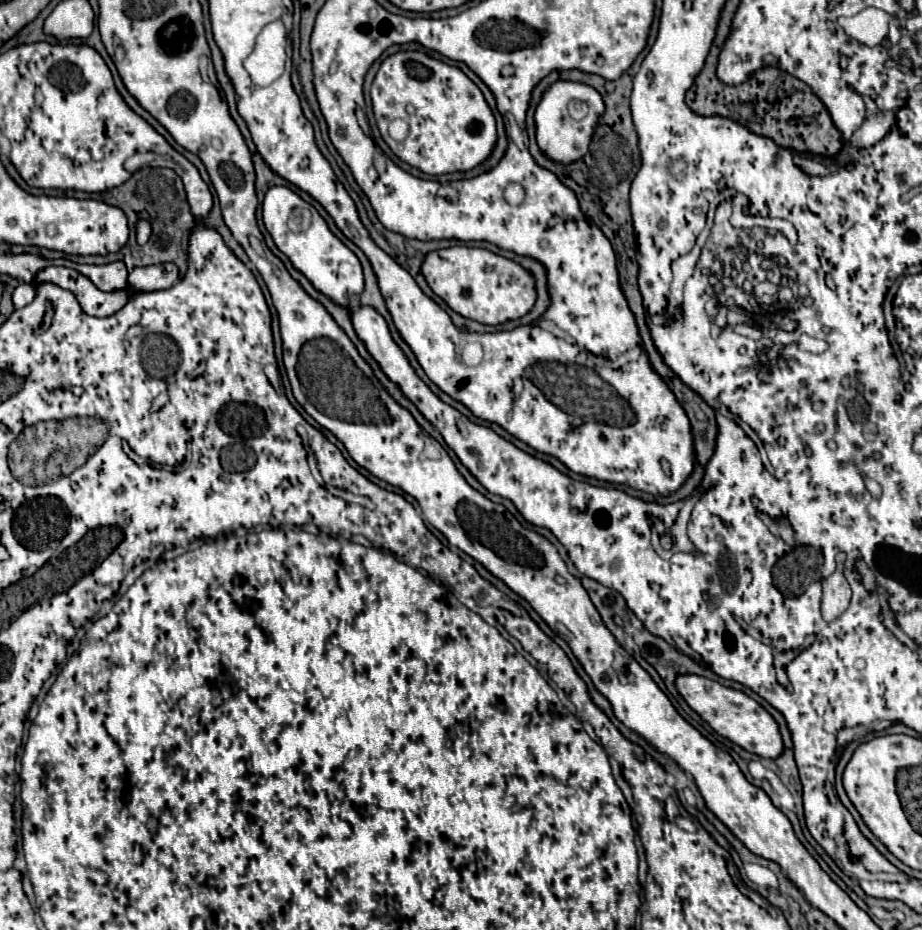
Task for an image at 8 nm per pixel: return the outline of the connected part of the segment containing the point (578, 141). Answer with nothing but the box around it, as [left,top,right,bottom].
[533,81,605,163]

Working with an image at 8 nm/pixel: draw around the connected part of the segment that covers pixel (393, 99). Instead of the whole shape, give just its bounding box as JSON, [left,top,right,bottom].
[371,51,495,175]

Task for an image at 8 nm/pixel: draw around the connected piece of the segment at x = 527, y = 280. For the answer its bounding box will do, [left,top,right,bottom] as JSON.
[421,247,535,325]

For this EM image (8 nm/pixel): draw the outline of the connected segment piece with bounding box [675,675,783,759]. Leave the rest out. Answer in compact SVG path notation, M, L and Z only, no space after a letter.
M677 675L675 687L681 693L681 697L687 701L687 705L693 711L697 711L699 717L707 721L713 727L713 731L717 731L721 737L733 741L735 745L759 757L775 759L777 755L781 755L783 743L777 723L755 699L747 697L743 691L735 691L731 687L725 687L717 681L699 675Z

